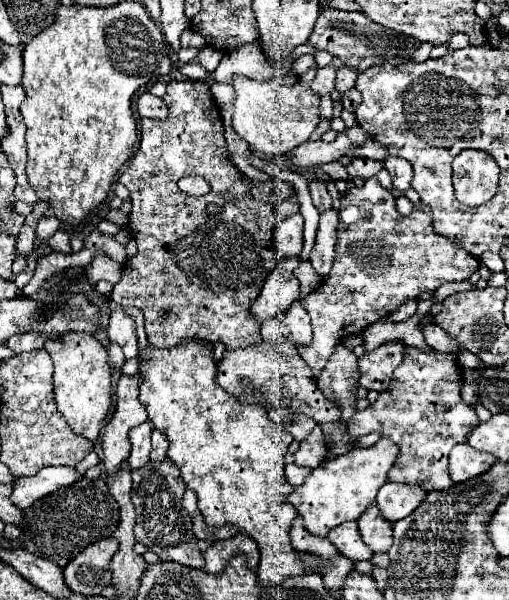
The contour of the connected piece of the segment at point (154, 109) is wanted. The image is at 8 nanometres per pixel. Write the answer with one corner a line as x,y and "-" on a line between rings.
142,93
136,101
136,109
140,117
150,117
150,119
166,119
168,109
166,103
160,97
154,97
152,93

